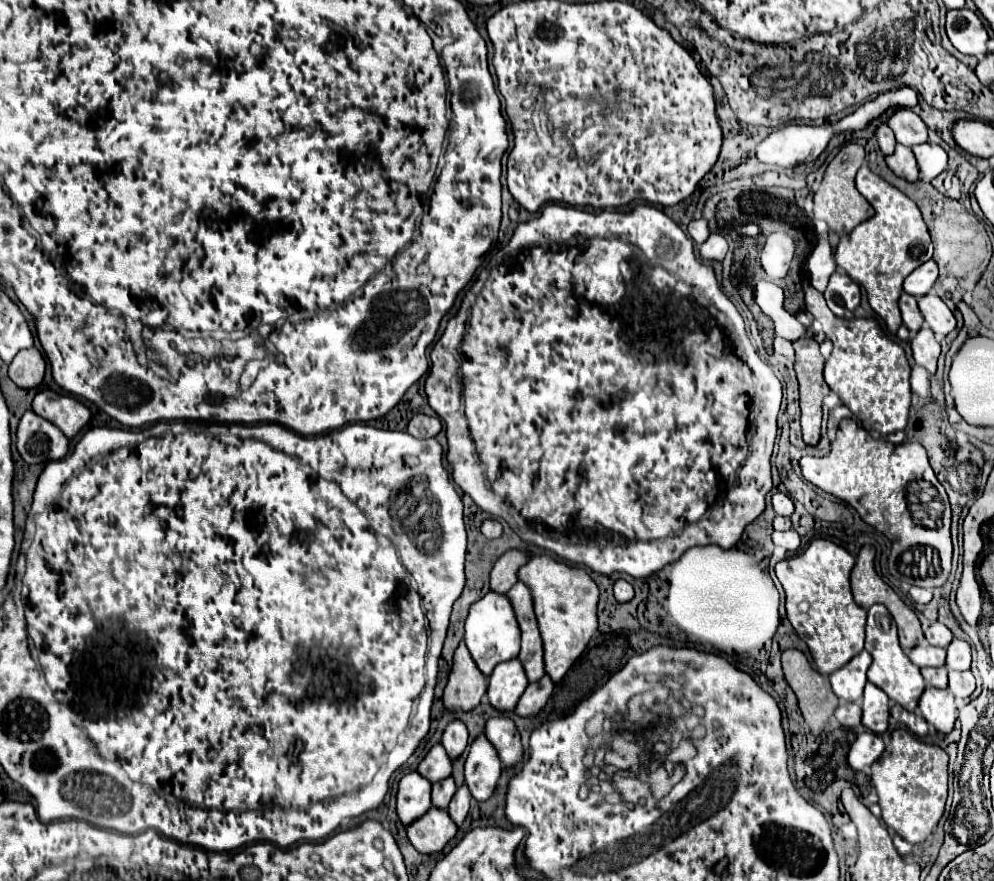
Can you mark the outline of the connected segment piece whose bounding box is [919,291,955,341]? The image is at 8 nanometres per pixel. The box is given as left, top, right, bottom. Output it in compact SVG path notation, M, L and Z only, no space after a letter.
M931 291L919 299L919 309L925 317L925 323L933 329L937 341L941 341L947 333L951 333L955 329L953 313L949 311L949 307L941 301L941 297L935 291Z

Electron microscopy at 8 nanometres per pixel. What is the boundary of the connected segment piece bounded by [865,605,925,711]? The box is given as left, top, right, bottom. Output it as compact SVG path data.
M873 605L869 609L865 649L873 657L873 663L871 663L871 667L867 671L867 679L871 679L871 683L875 683L879 689L883 689L891 701L899 703L907 711L915 711L917 701L919 701L919 697L921 697L921 693L925 689L925 681L923 681L923 675L921 675L919 667L913 665L909 661L909 657L903 653L903 649L899 647L897 625L895 625L891 613L887 611L887 607L883 607L883 605Z

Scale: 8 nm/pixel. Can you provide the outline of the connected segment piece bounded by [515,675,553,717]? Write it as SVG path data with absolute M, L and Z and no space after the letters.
M545 675L541 681L537 681L535 685L529 685L525 689L525 693L521 695L519 703L515 705L515 715L519 715L519 717L537 715L545 707L545 703L551 697L551 693L553 693L553 681Z

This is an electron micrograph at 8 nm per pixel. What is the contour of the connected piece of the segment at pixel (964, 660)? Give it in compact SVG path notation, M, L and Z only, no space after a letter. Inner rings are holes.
M953 639L951 645L947 647L947 659L945 659L947 669L959 669L965 671L971 667L971 647L969 643L961 639Z

